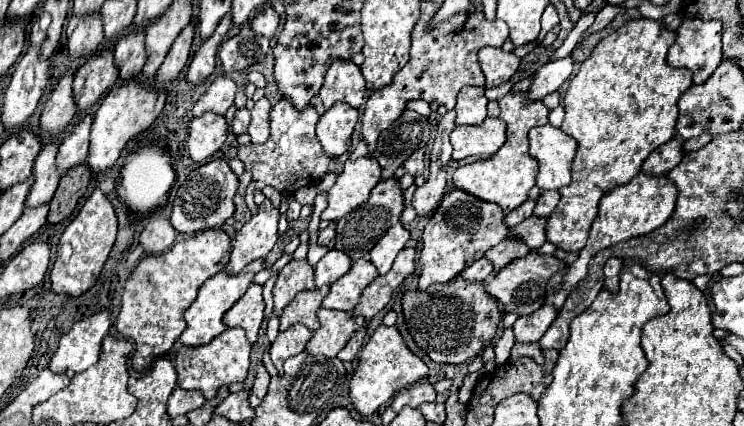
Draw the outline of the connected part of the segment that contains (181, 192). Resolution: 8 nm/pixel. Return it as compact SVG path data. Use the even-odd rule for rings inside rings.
M216 157L198 169L194 169L188 179L180 185L176 199L174 199L174 209L170 215L170 223L178 233L184 235L194 235L198 231L206 229L218 229L220 225L226 223L234 215L234 193L238 189L238 177L236 173L228 167L228 161L222 157Z

